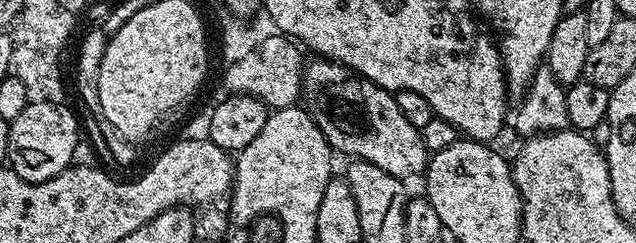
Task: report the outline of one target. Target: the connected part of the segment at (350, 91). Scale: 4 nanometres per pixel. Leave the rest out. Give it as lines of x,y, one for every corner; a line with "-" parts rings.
320,56
314,57
312,60
313,63
310,61
304,67
302,76
303,106
313,117
315,124
319,124
330,147
338,155
353,154
349,156
354,159
367,160
371,164
375,164
375,168
383,168
383,172
391,172
391,176
396,178
408,180
408,178
415,177
416,174
418,177
429,165
431,154
423,144
420,130
415,129
403,117
403,112
399,112
396,97
390,91
375,85
371,80
355,76
353,71
347,69
346,66
341,66
338,62
331,62
328,58

